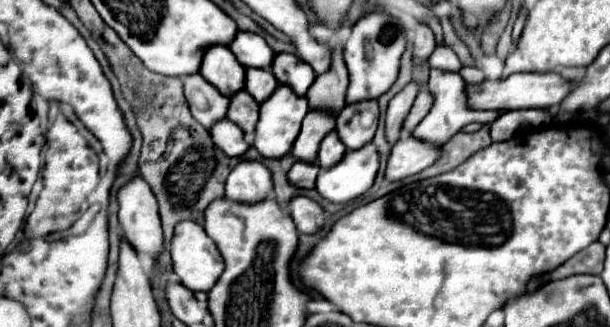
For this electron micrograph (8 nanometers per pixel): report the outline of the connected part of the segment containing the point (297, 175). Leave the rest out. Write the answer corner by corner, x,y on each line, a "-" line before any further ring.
298,160
290,172
288,172
288,178
292,184
298,184
300,188
314,188
314,180
318,176
318,164
310,162
310,164
304,164
302,160

